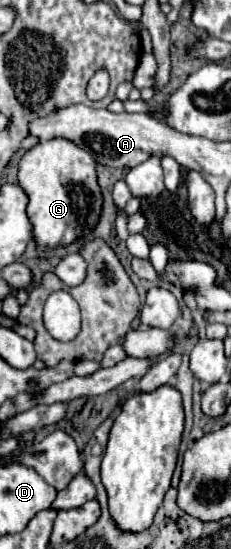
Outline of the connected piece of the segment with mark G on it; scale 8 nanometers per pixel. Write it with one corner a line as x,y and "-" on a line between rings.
54,137
28,149
18,165
18,183
30,199
28,217
40,245
68,245
90,233
98,223
102,195
96,183
94,159
70,139

